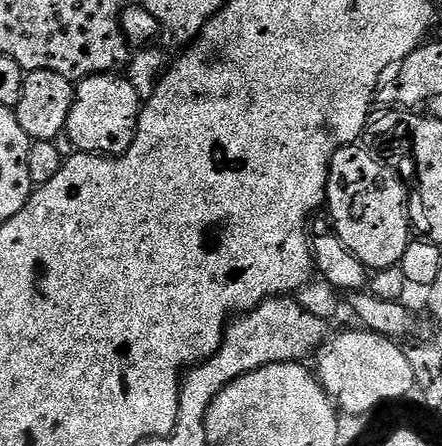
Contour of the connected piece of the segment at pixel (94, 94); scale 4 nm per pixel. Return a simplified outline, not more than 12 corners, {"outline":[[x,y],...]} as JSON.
{"outline":[[126,76],[75,85],[66,140],[80,153],[135,142],[141,99]]}

